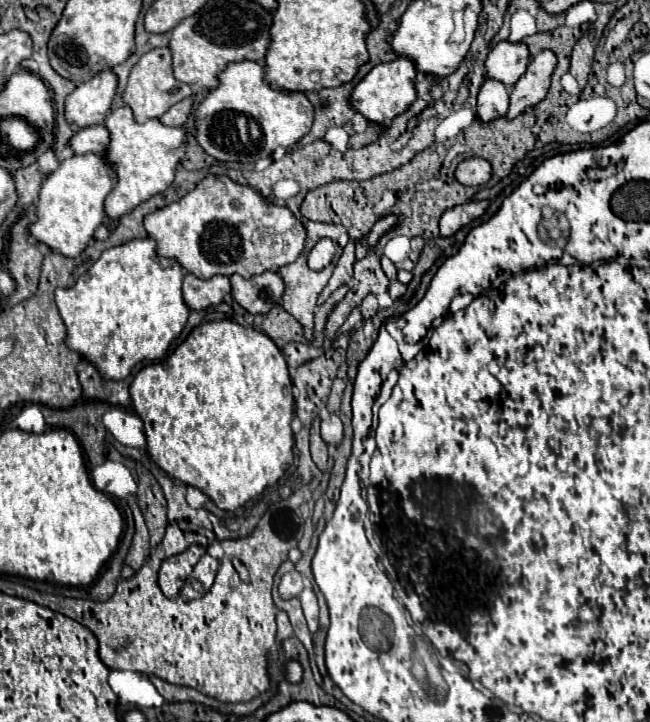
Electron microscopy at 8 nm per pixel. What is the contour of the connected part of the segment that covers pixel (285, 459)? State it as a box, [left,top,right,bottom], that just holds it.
[130,318,294,512]

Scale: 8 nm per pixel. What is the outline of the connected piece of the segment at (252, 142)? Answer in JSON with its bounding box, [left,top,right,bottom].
[194,61,314,163]

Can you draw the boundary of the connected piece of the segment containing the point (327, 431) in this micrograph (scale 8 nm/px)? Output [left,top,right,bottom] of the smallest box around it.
[322,413,342,445]

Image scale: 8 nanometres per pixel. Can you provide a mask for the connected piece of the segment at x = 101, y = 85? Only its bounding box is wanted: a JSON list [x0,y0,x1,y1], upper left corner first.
[64,71,116,127]

